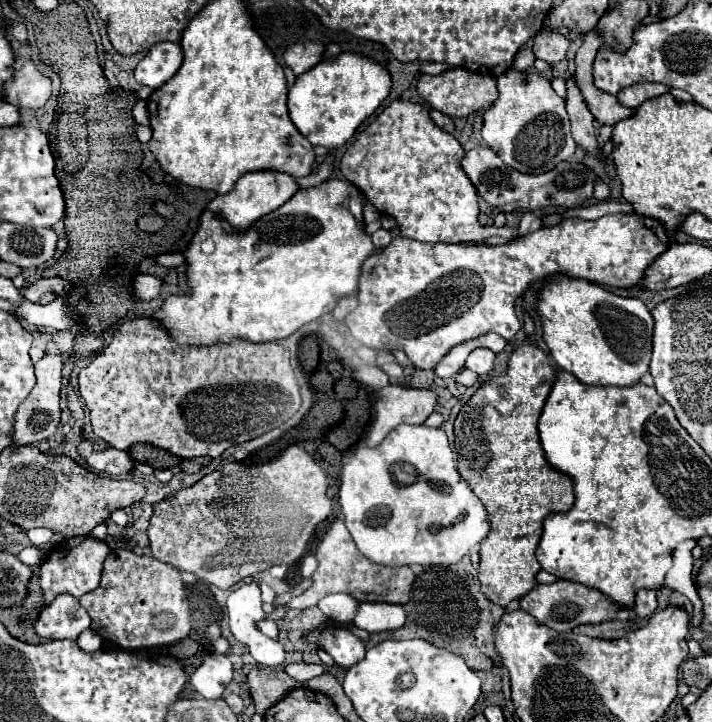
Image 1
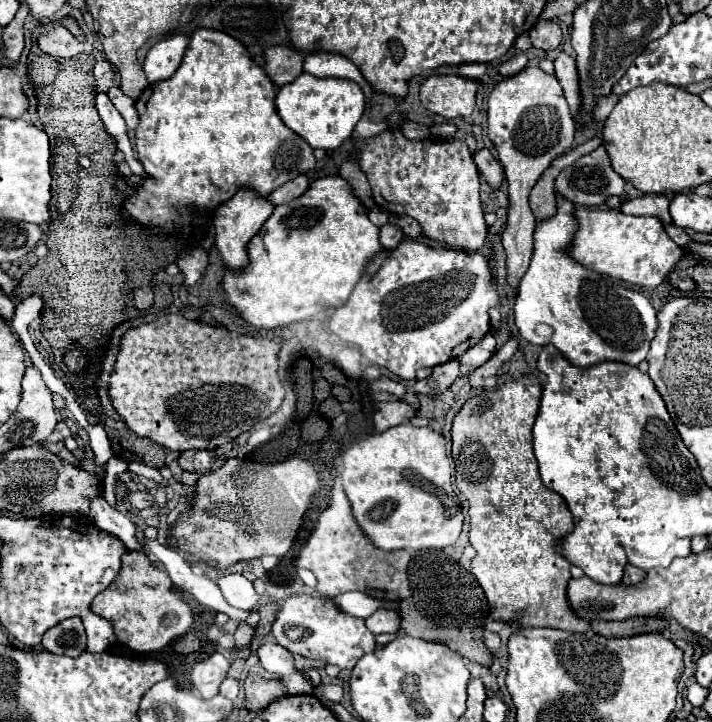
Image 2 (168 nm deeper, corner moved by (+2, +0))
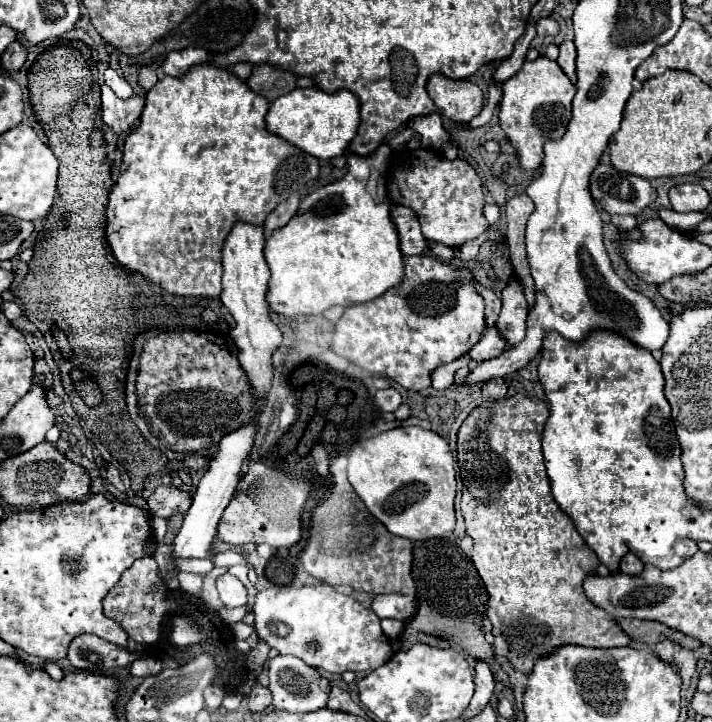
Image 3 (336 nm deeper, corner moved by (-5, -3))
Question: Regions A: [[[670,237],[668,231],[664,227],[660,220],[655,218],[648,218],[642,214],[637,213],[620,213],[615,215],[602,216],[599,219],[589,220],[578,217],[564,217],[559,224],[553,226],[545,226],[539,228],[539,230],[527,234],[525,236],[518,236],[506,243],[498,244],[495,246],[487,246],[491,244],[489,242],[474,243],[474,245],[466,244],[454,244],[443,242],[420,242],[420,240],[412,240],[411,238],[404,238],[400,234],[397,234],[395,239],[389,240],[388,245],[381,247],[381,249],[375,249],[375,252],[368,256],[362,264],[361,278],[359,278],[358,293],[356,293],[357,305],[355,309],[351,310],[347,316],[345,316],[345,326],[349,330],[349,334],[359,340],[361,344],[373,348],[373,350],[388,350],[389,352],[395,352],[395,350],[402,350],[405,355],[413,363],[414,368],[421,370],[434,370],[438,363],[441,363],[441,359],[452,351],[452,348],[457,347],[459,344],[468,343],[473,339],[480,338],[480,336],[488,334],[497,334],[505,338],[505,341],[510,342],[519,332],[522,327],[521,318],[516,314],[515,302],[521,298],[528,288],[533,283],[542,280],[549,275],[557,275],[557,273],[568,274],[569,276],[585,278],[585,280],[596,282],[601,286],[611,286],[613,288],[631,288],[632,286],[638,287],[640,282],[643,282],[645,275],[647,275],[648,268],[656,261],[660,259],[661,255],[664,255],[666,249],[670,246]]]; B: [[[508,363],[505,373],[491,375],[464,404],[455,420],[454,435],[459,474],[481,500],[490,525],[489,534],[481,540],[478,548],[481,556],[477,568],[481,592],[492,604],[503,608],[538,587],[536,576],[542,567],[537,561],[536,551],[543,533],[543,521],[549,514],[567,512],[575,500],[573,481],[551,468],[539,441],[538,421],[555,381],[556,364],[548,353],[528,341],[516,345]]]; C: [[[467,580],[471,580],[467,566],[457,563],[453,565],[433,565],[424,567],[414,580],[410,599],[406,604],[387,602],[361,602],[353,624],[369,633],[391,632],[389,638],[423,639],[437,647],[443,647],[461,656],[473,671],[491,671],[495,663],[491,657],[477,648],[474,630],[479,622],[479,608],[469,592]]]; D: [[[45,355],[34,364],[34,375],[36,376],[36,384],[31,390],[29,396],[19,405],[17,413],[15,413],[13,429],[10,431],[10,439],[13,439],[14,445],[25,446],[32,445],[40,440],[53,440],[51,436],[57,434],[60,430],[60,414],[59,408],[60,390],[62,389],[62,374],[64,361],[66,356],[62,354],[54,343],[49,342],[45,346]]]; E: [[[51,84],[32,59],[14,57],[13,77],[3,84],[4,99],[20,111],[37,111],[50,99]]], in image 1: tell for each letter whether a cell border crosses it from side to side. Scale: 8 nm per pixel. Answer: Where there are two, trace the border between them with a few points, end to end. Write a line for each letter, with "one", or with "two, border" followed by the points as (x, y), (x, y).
A: one
B: one
C: two, border (402, 605), (405, 621), (394, 630)
D: one
E: one

